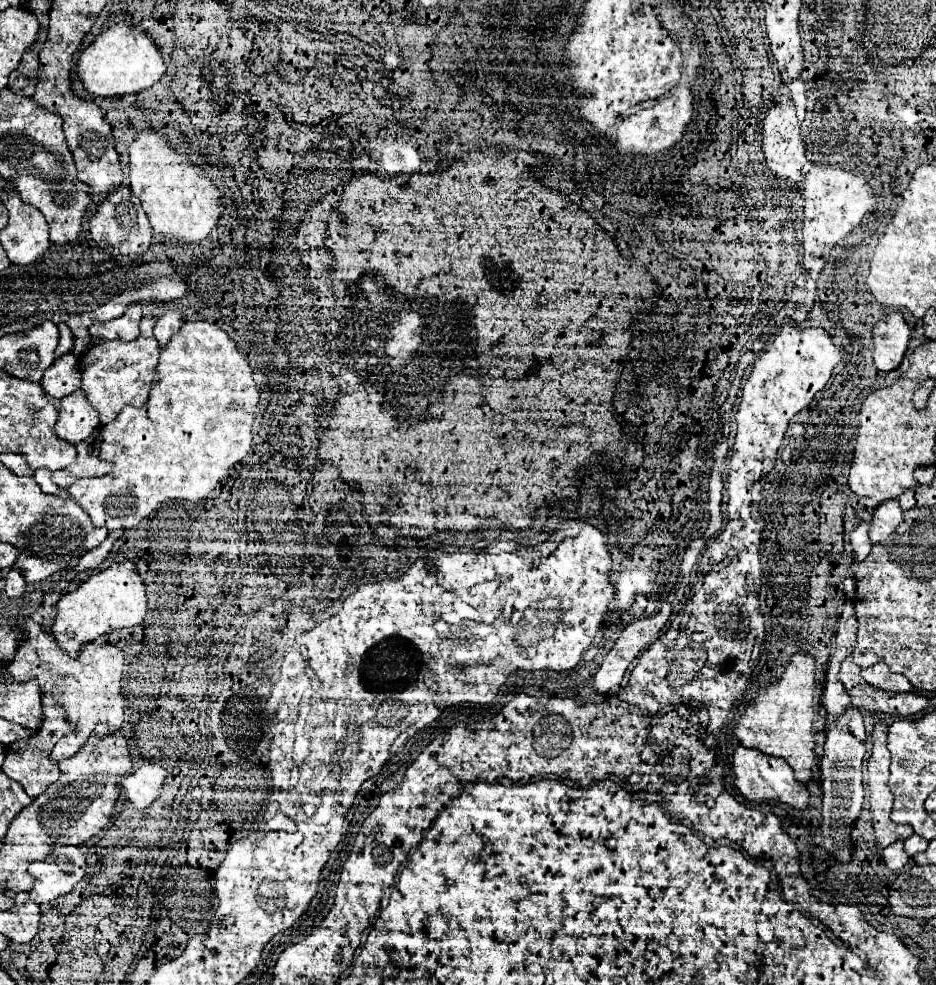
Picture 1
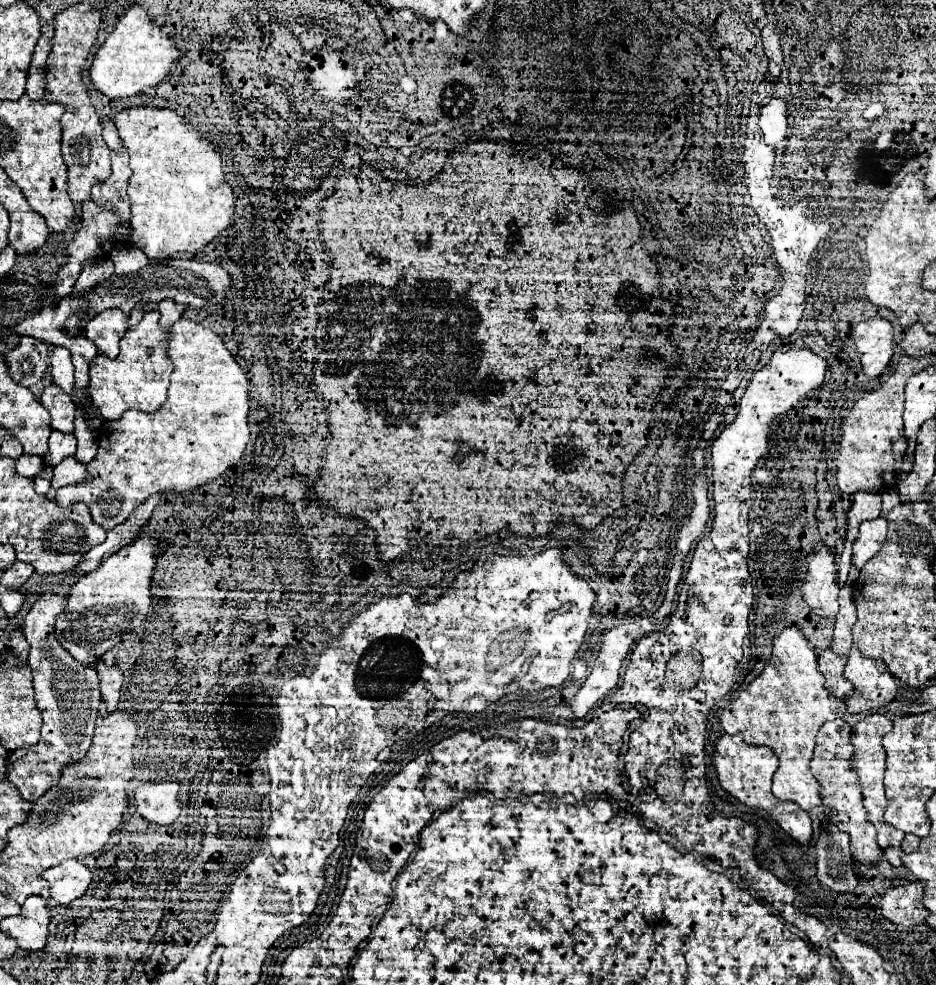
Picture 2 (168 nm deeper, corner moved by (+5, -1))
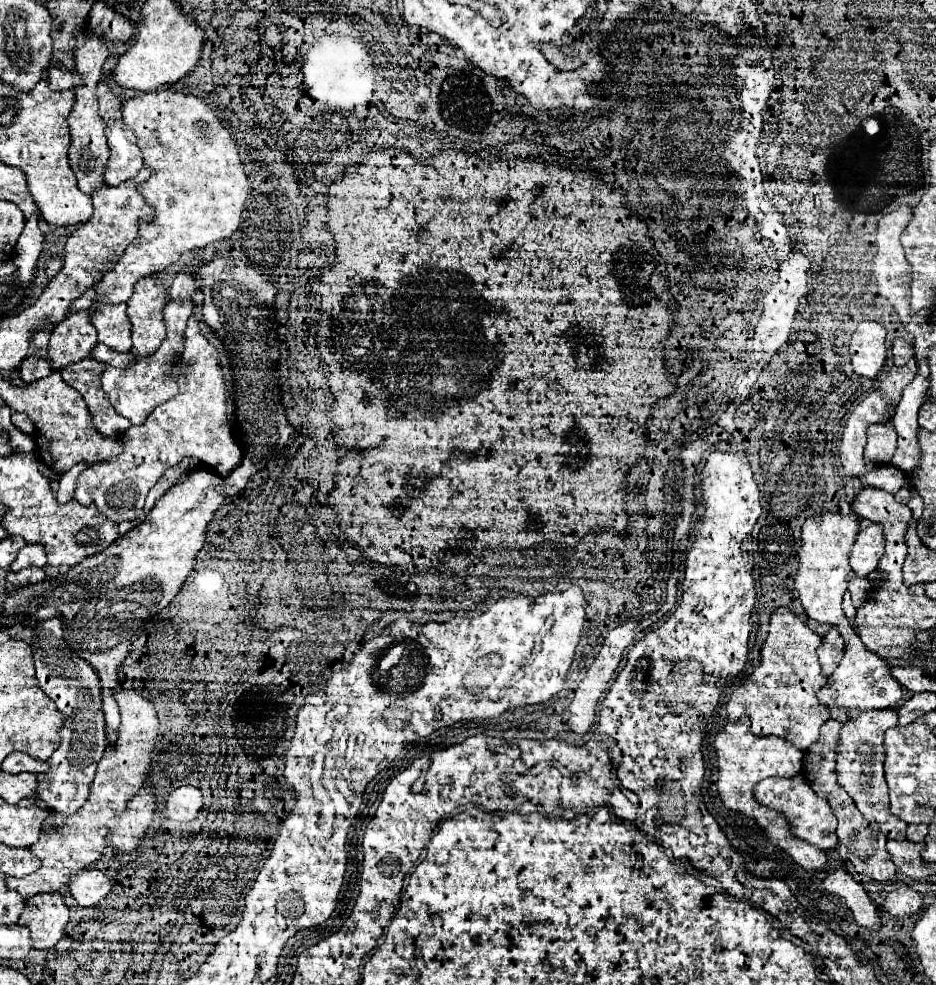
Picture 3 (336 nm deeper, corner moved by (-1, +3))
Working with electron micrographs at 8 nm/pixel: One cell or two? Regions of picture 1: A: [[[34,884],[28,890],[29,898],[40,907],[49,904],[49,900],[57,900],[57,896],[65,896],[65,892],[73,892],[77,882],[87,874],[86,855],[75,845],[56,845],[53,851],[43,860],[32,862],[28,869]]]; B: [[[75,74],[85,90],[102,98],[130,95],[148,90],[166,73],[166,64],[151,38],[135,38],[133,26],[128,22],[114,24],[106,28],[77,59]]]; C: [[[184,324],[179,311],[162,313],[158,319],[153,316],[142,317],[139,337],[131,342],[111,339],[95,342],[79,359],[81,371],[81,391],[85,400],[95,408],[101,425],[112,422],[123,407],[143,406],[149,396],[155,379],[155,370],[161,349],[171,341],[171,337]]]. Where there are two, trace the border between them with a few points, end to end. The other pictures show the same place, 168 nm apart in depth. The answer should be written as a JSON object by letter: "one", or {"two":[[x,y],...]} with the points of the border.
{"A":"one","B":"one","C":{"two":[[156,319],[152,331],[154,338],[162,348]]}}

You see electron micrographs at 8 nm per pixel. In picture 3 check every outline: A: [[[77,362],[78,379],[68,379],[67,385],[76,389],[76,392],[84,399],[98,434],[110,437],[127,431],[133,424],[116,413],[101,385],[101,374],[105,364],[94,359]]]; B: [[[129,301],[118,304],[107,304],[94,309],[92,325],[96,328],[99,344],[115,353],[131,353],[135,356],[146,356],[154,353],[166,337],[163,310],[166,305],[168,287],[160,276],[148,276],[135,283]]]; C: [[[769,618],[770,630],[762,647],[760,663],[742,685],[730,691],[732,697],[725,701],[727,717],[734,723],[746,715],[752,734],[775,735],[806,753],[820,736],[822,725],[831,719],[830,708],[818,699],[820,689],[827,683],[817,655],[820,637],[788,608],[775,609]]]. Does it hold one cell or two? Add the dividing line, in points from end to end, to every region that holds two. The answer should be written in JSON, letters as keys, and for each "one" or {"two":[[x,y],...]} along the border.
{"A":"one","B":{"two":[[127,302],[126,313],[130,323],[131,338],[129,351]]},"C":"one"}

